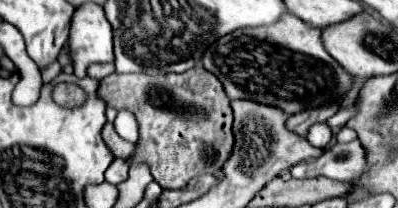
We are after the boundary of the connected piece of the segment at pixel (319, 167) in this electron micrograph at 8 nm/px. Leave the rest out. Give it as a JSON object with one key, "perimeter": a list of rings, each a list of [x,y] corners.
{"perimeter":[[[359,140],[345,142],[345,144],[333,144],[333,148],[325,150],[323,156],[319,156],[313,162],[301,162],[291,168],[293,178],[317,178],[325,176],[331,180],[357,180],[369,170],[369,162],[365,156],[365,148]]]}

